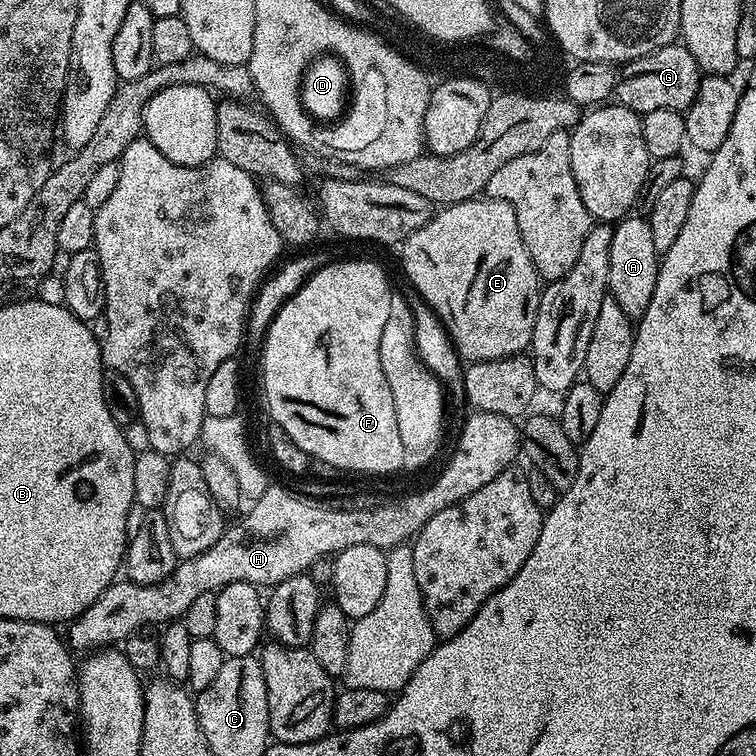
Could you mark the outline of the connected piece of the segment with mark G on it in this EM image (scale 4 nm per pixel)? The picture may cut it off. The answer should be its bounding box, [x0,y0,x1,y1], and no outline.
[615,42,702,113]

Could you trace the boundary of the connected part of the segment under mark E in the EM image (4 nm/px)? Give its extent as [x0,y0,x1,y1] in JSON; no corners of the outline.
[398,198,542,362]

